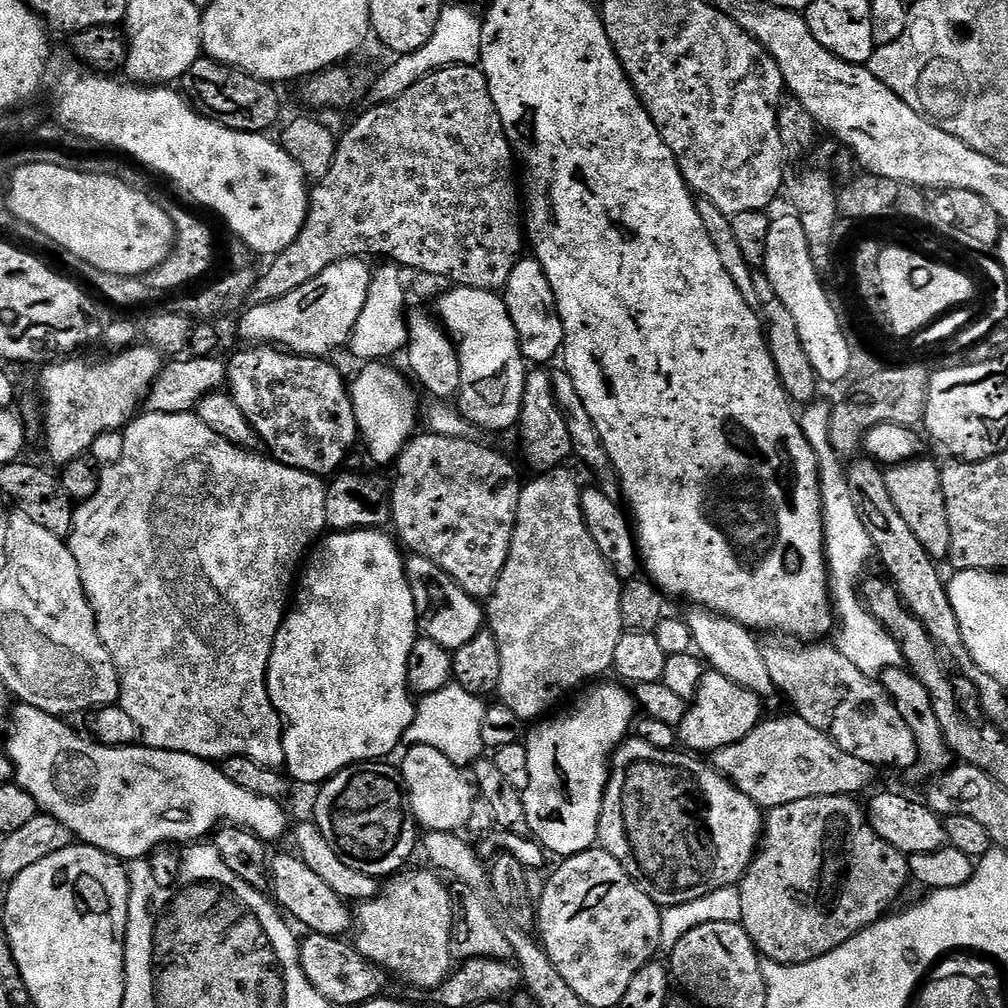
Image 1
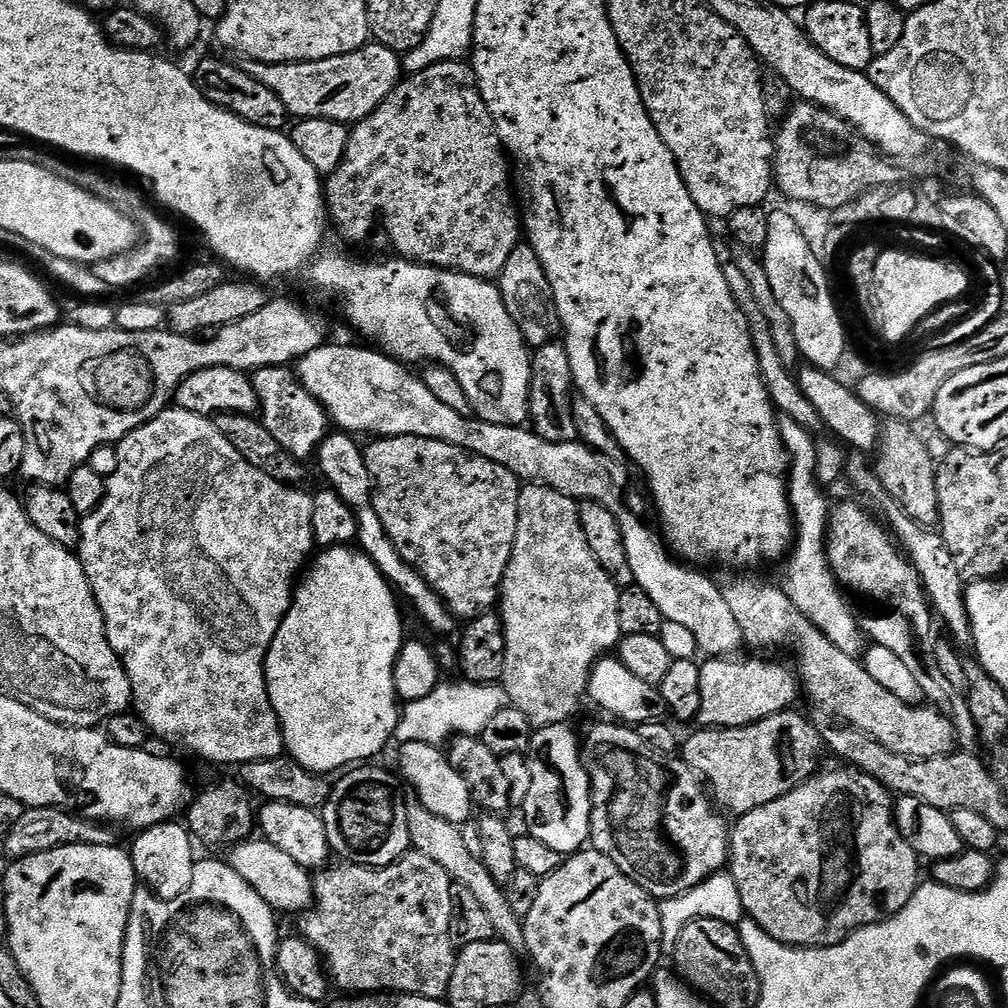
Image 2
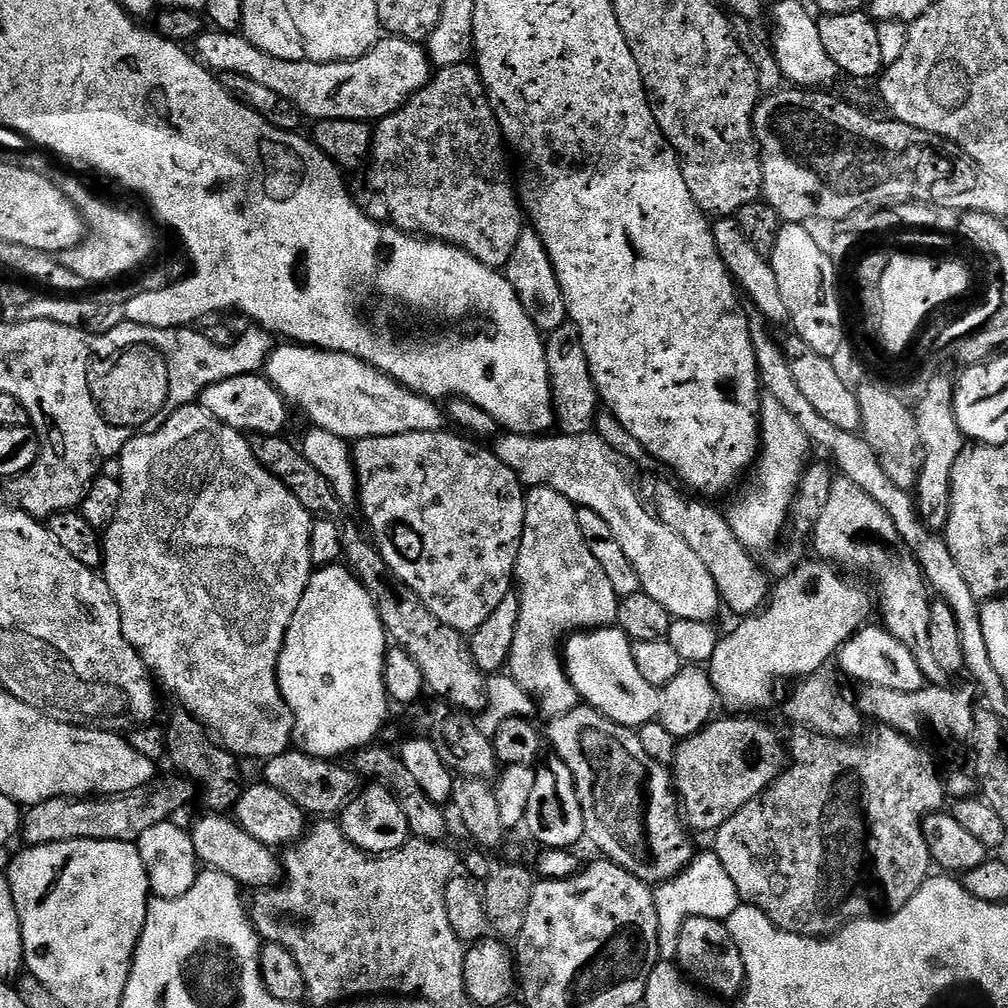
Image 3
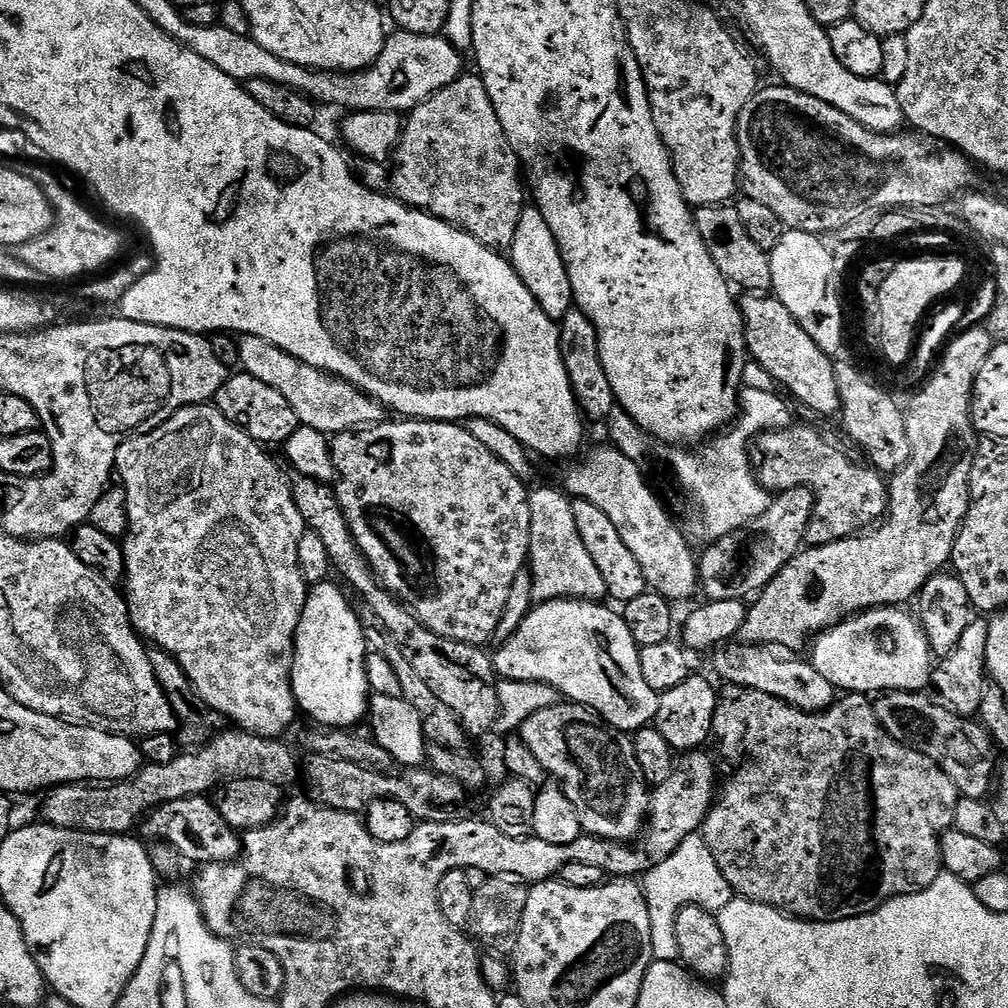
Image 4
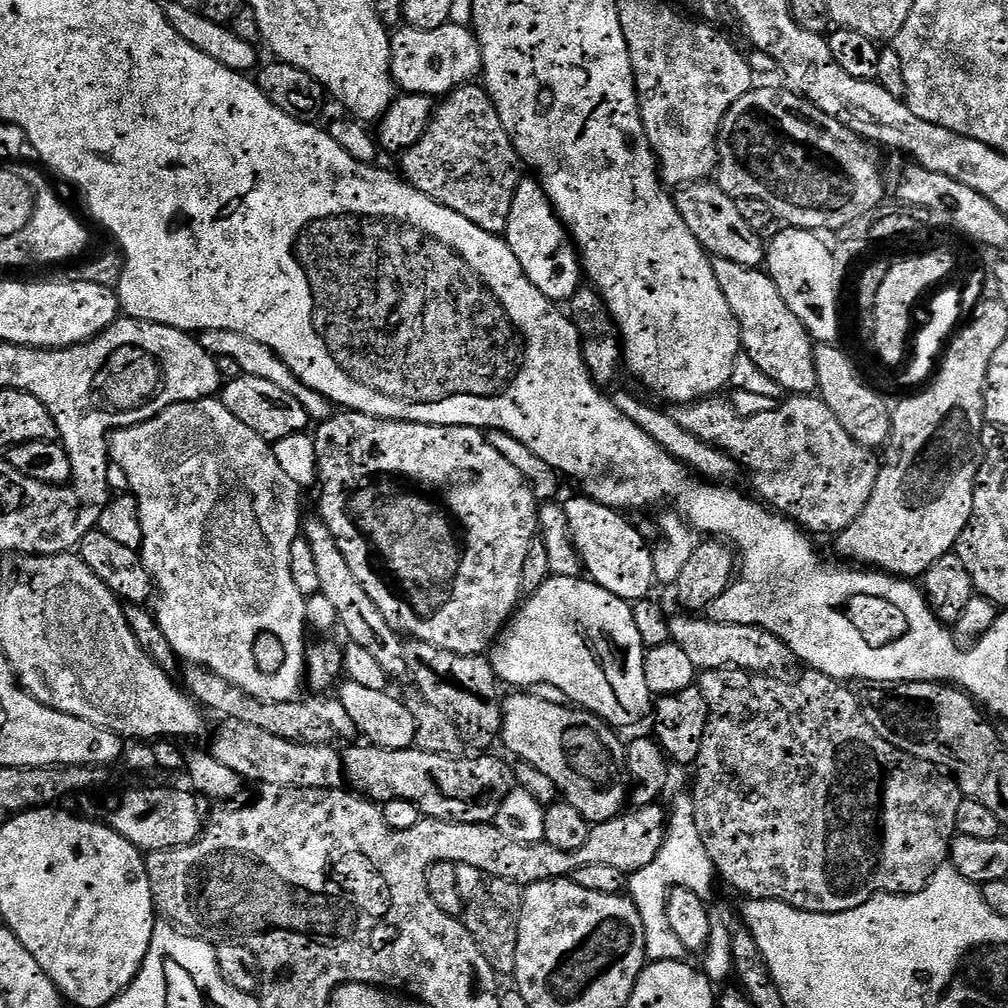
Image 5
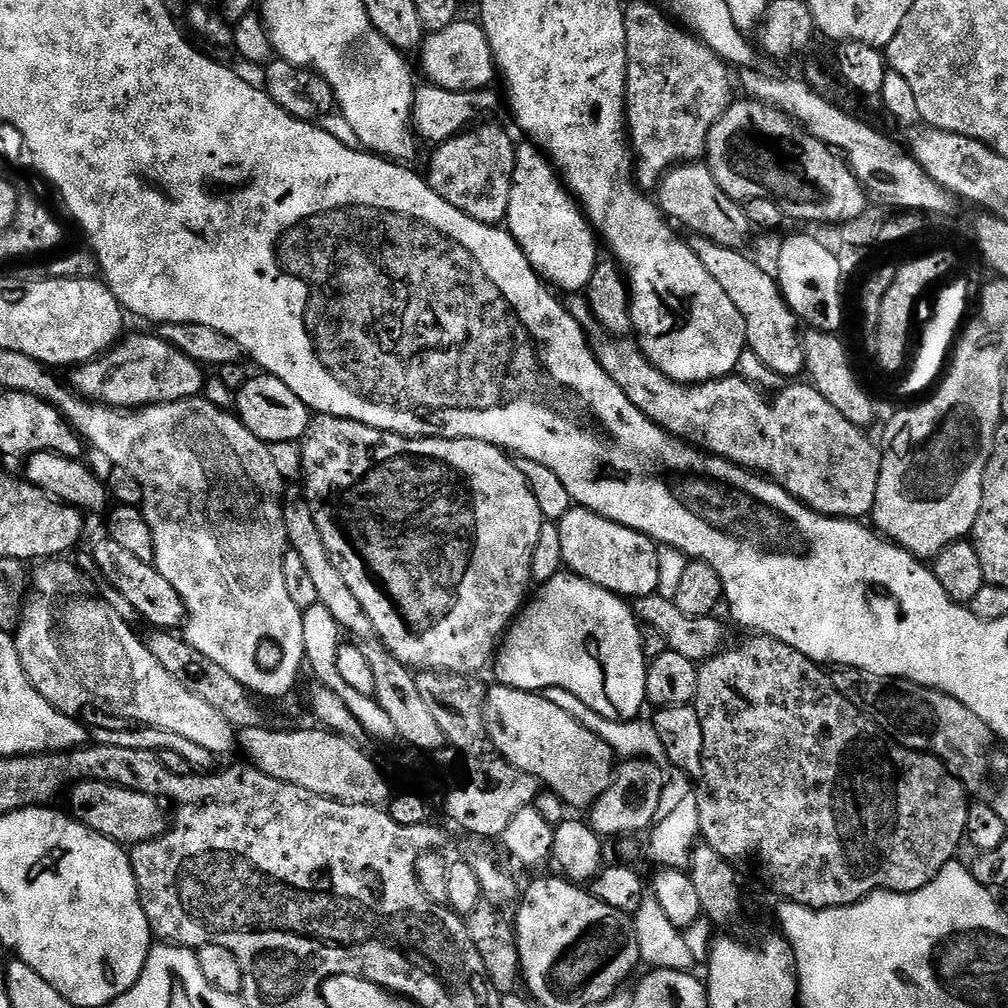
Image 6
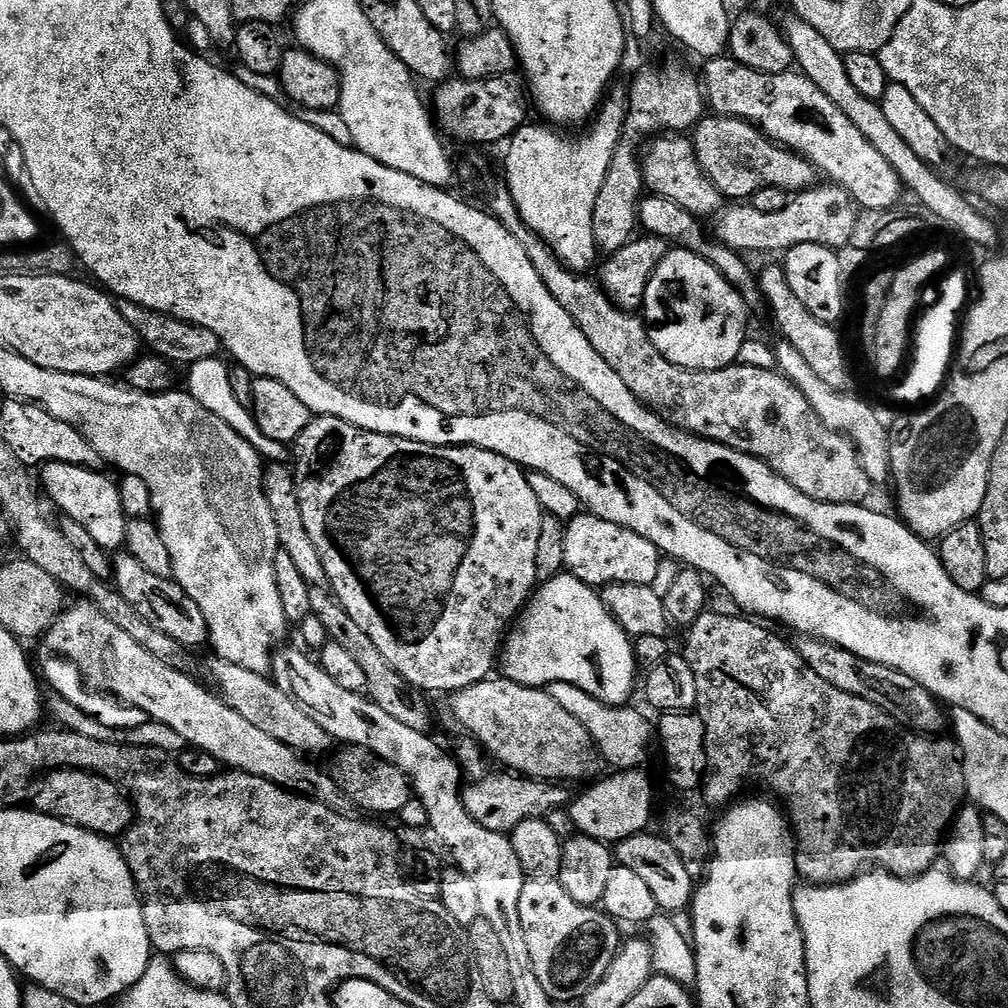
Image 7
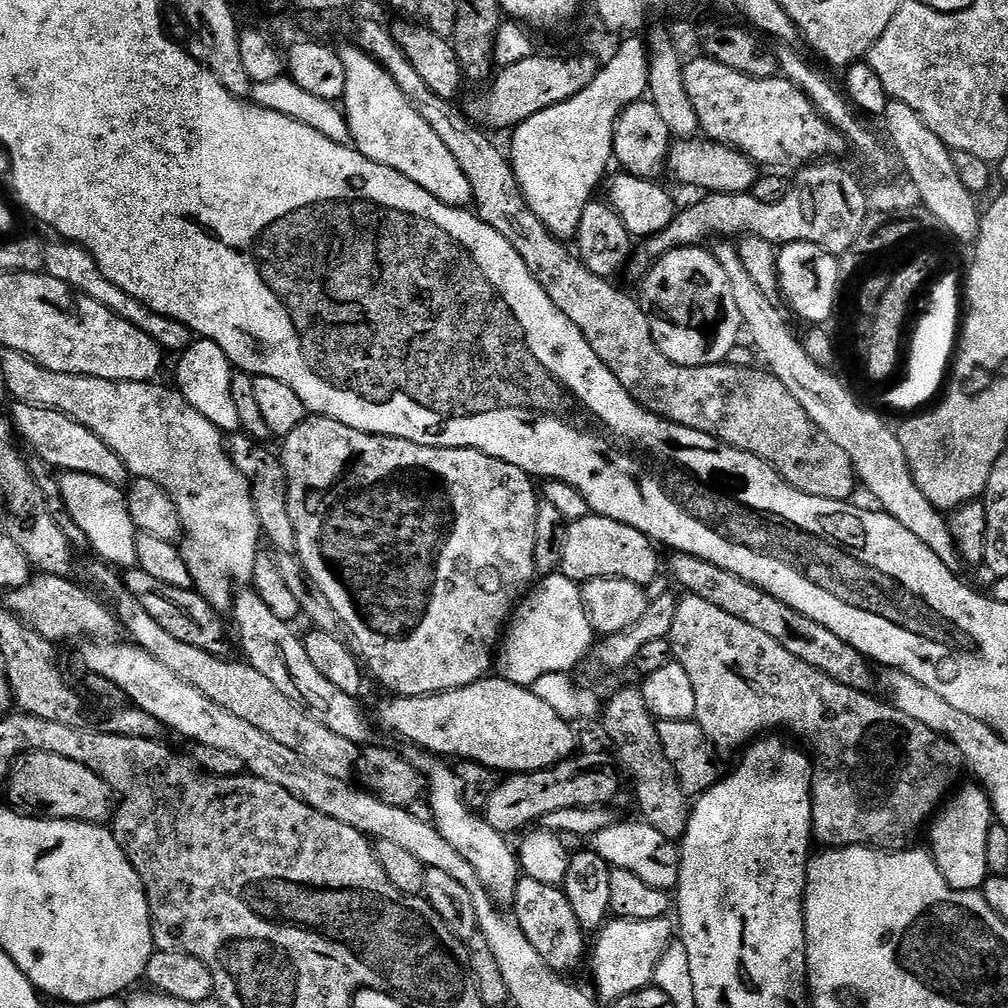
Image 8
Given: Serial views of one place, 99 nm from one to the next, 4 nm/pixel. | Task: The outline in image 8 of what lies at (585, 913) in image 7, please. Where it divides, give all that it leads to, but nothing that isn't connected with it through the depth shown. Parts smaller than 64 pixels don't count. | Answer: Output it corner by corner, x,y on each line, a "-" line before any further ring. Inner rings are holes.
521,878
516,891
514,911
515,923
519,924
522,934
526,934
530,946
534,946
534,950
538,950
542,959
556,972
569,974
568,972
574,971
583,960
586,960
586,929
578,922
570,902
557,885

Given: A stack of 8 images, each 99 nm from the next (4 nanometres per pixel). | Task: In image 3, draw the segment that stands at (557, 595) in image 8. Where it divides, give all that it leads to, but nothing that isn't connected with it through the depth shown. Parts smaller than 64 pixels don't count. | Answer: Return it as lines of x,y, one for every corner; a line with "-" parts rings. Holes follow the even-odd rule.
618,626
593,628
569,635
562,648
562,659
574,690
587,707
623,728
638,730
659,717
660,689
642,678
638,662
634,662
632,646
633,641

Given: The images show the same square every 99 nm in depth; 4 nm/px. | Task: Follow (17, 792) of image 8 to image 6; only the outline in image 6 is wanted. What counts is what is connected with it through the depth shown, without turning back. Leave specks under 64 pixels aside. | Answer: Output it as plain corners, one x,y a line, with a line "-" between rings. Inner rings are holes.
91,780
71,785
67,796
67,811
73,820
121,846
153,840
156,836
161,836
166,827
165,805
150,794
142,794
101,780

